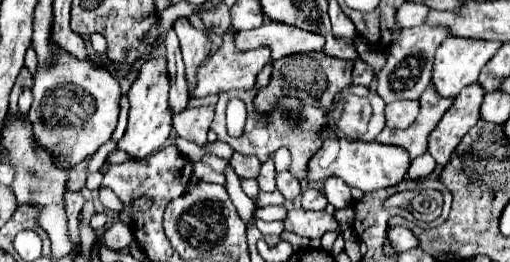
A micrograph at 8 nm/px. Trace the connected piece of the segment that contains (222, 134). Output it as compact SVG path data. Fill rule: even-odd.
M267 64L259 74L257 74L257 84L253 90L227 90L223 94L219 94L219 102L215 106L215 118L211 122L211 130L217 134L217 138L221 142L227 142L235 152L241 152L245 156L251 156L255 154L259 158L259 162L267 162L267 158L271 154L275 154L281 146L285 146L289 152L291 152L291 166L289 166L289 172L293 176L297 176L299 180L303 178L303 170L307 168L307 162L311 158L311 154L315 154L315 150L319 150L321 146L321 130L323 126L327 124L325 120L325 112L319 108L319 106L311 106L311 104L303 104L299 98L293 98L293 96L283 96L279 98L277 106L269 112L269 114L259 114L255 108L253 108L253 98L255 94L265 88L271 80L271 72L273 72L273 66ZM229 98L241 98L245 104L247 104L247 126L245 126L245 132L241 138L231 138L225 130L225 106L227 106L227 100Z

